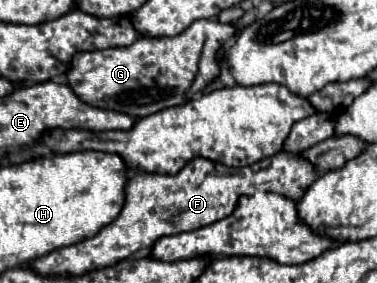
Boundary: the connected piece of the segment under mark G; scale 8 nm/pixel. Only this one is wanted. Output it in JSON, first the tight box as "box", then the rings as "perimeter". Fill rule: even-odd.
{"box":[68,19,234,119],"perimeter":[[[198,19],[176,37],[140,37],[128,47],[82,51],[72,59],[72,67],[68,67],[68,85],[92,107],[140,119],[188,101],[188,89],[200,69],[210,75],[210,81],[212,77],[218,77],[220,69],[214,55],[230,37],[234,37],[232,25]]]}

